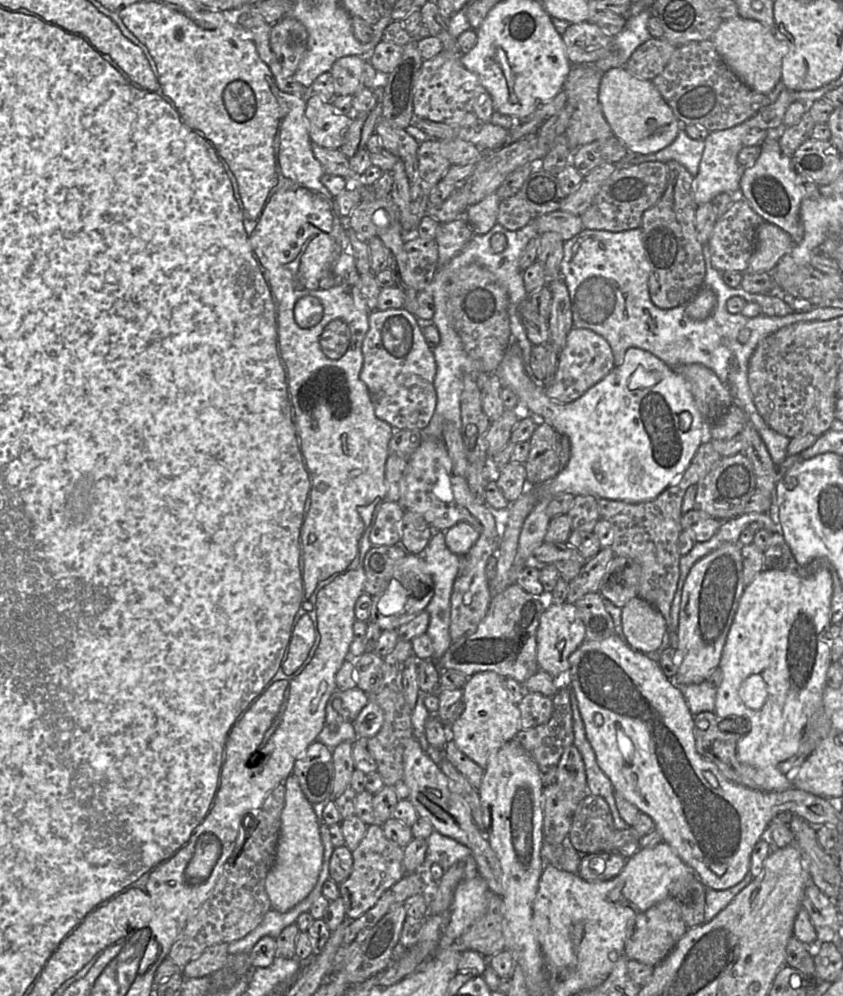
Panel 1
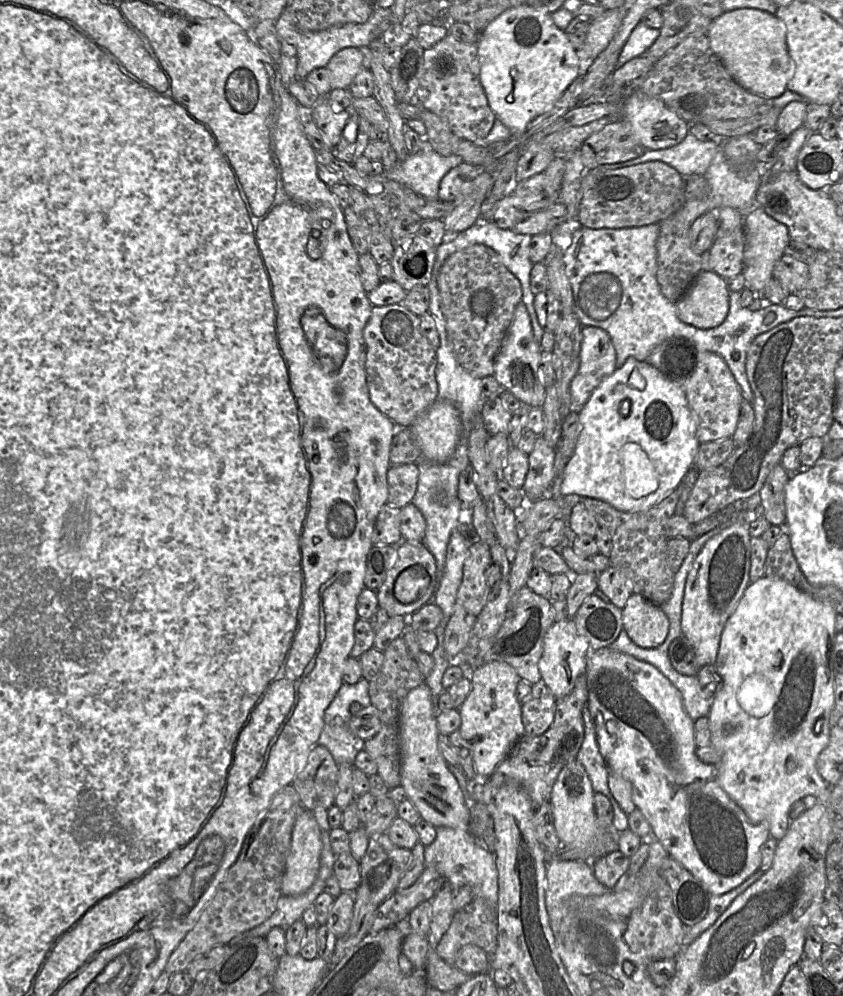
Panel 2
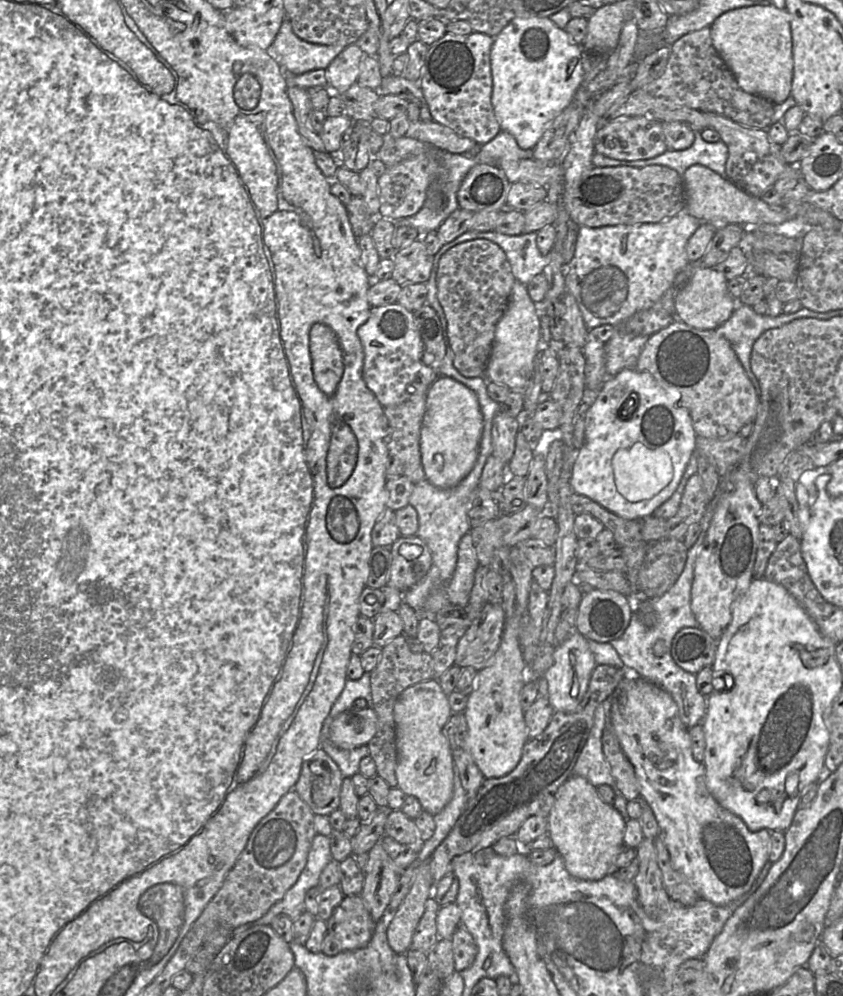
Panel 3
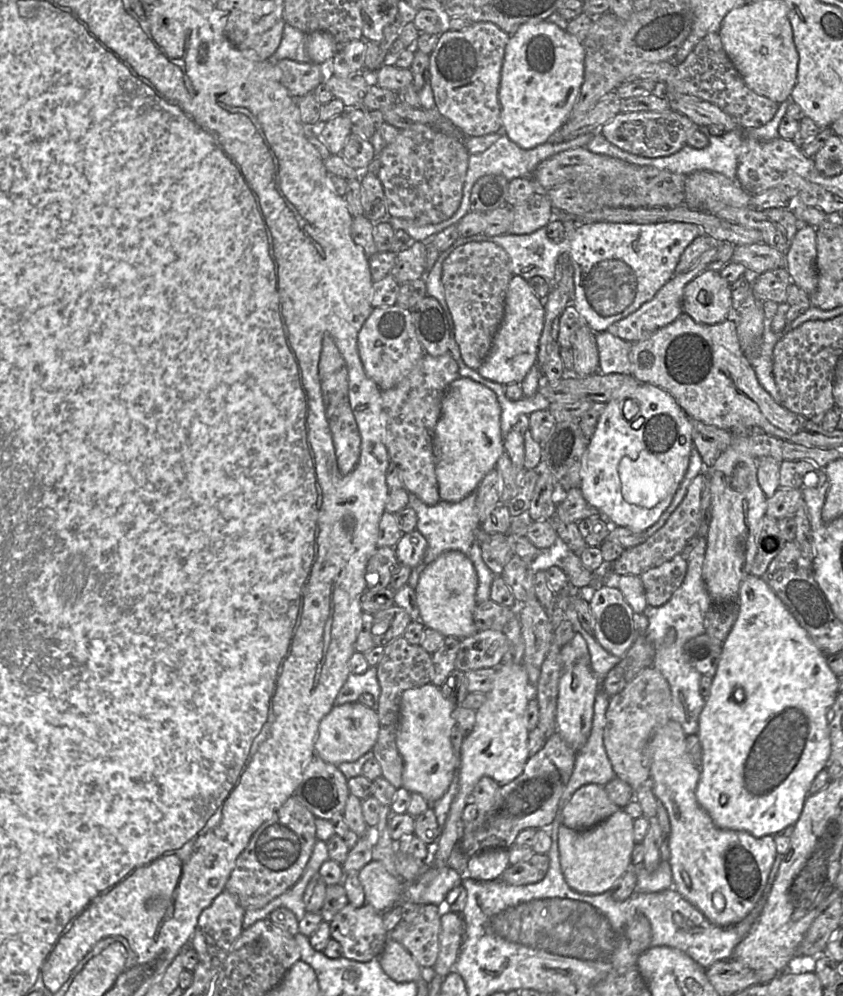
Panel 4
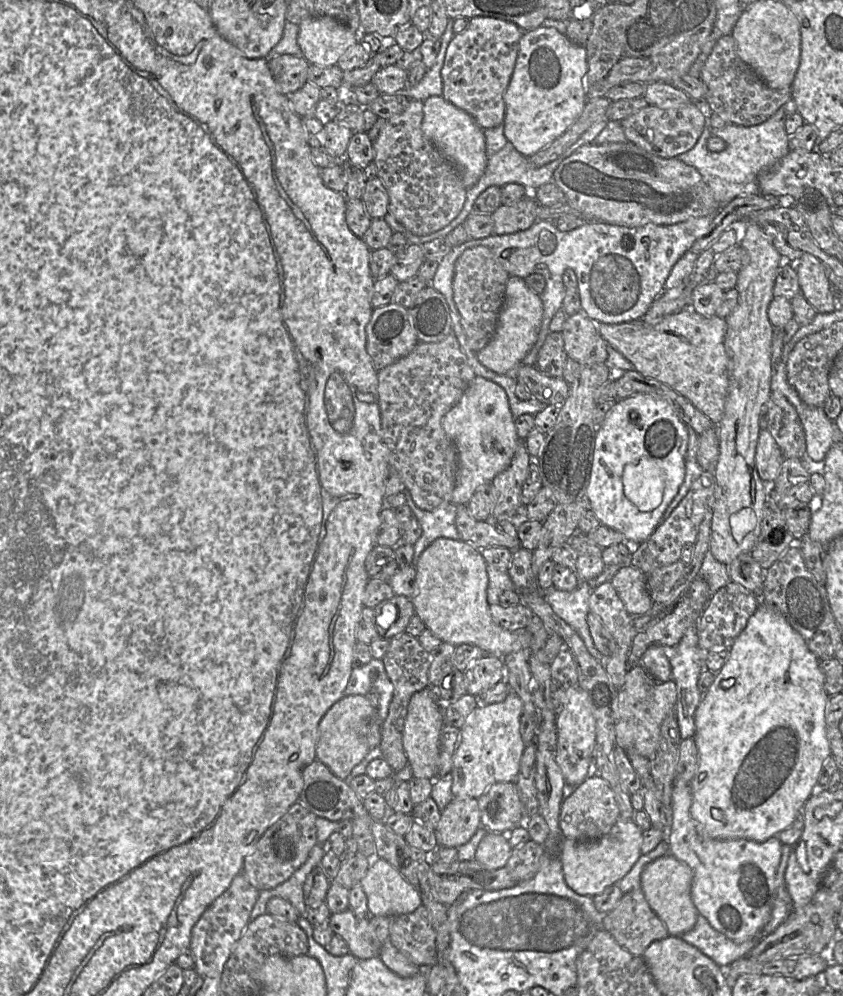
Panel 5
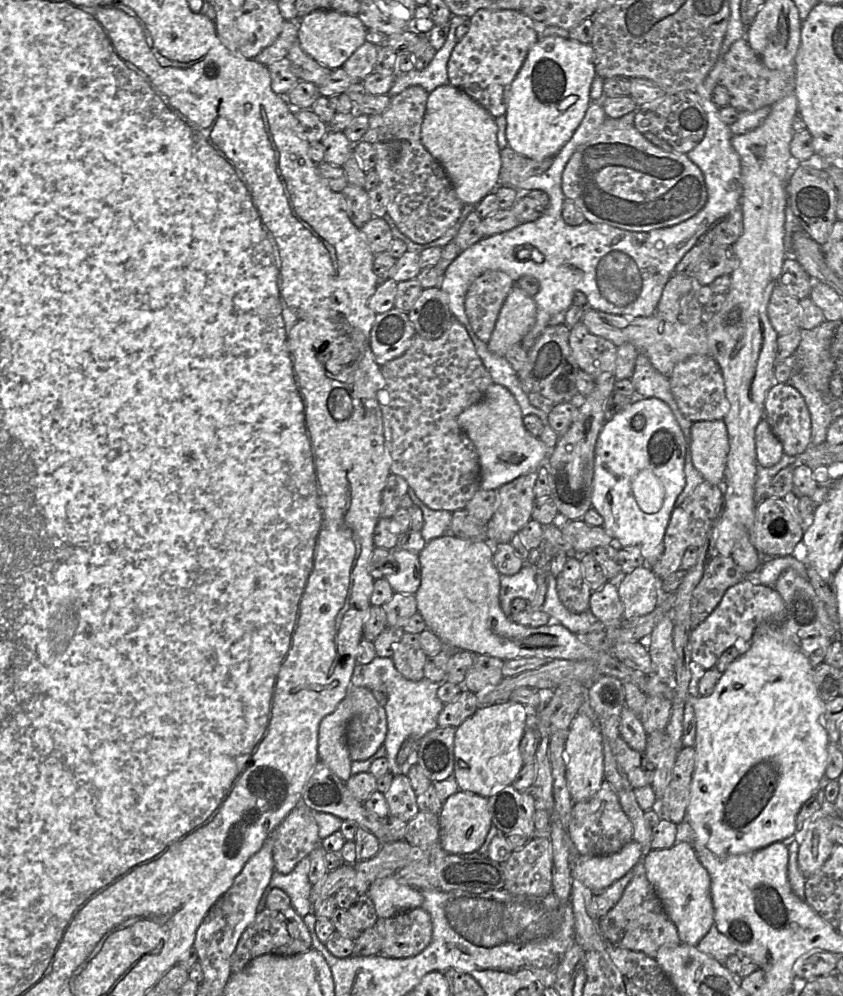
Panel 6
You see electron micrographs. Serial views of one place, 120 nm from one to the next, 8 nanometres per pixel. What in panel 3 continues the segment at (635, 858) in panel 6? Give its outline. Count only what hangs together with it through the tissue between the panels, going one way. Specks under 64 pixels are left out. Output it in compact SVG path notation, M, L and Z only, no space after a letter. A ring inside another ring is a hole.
M572 775L556 791L554 804L548 816L547 833L552 845L563 858L567 872L580 880L596 881L612 874L613 863L623 847L626 821L613 806L601 800L597 789L581 776Z

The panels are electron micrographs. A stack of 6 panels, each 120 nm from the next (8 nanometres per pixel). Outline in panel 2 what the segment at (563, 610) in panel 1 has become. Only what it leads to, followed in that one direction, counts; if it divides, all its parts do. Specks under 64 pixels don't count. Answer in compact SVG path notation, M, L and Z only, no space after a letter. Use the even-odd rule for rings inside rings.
M573 618L554 622L544 636L543 653L538 666L541 681L555 698L568 695L577 678L585 673L587 656L591 651L586 638L578 631Z

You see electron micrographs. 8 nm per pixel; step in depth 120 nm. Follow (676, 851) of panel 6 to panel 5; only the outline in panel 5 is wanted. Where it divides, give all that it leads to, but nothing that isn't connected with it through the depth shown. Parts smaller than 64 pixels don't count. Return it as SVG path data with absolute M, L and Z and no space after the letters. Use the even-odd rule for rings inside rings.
M668 853L647 864L641 873L641 888L645 898L661 919L670 936L680 937L690 931L699 916L691 899L692 869Z

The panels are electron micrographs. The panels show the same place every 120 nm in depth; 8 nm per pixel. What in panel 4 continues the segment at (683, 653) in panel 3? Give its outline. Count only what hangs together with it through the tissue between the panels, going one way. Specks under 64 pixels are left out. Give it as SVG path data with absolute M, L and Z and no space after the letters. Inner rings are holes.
M703 633L684 645L686 661L702 675L713 677L722 653L722 644Z

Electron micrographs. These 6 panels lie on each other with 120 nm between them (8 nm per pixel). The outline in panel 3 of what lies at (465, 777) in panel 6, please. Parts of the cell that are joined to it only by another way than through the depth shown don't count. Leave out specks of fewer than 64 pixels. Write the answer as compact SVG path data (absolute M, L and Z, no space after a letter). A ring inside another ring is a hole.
M514 616L505 620L499 647L489 664L477 672L475 687L467 696L463 711L468 733L461 748L472 756L485 779L507 775L521 759L528 738L520 692L527 678L528 667L518 640L517 616Z

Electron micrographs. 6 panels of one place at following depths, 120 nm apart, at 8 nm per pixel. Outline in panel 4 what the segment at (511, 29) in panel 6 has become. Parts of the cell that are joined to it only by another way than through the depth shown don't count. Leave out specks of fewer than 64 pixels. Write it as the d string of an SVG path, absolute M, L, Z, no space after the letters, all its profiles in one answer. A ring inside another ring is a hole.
M490 22L471 23L461 31L442 32L430 53L430 84L436 110L465 137L501 132L498 91L510 35Z

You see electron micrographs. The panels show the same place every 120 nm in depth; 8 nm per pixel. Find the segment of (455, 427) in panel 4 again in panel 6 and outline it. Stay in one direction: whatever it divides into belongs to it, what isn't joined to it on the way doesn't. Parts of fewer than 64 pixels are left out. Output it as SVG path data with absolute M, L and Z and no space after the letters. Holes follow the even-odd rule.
M494 382L488 386L482 400L458 415L457 422L477 451L480 489L498 490L521 475L537 472L546 464L552 450L526 430L521 409L514 396L507 388Z

